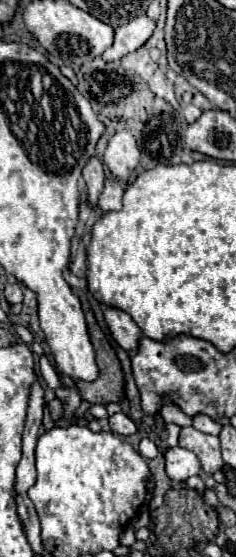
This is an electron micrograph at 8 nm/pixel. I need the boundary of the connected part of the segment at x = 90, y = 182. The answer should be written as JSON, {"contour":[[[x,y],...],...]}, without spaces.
{"contour":[[[91,158],[89,164],[85,166],[83,170],[83,178],[85,178],[85,184],[87,184],[87,196],[89,196],[89,204],[91,206],[97,206],[97,198],[103,190],[103,180],[105,180],[105,174],[103,174],[103,166],[99,162],[99,158]]]}

